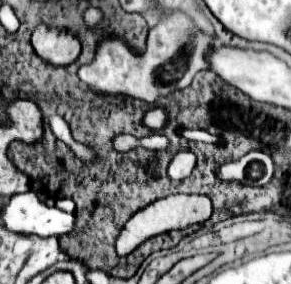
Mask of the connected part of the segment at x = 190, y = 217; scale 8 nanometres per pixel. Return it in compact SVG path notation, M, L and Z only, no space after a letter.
M175 194L153 201L147 209L141 209L137 215L133 215L121 235L117 237L117 253L119 255L129 255L135 247L139 247L143 241L159 235L159 233L167 233L173 229L185 229L189 225L195 223L205 223L211 217L211 199L207 195L188 195L188 194Z

